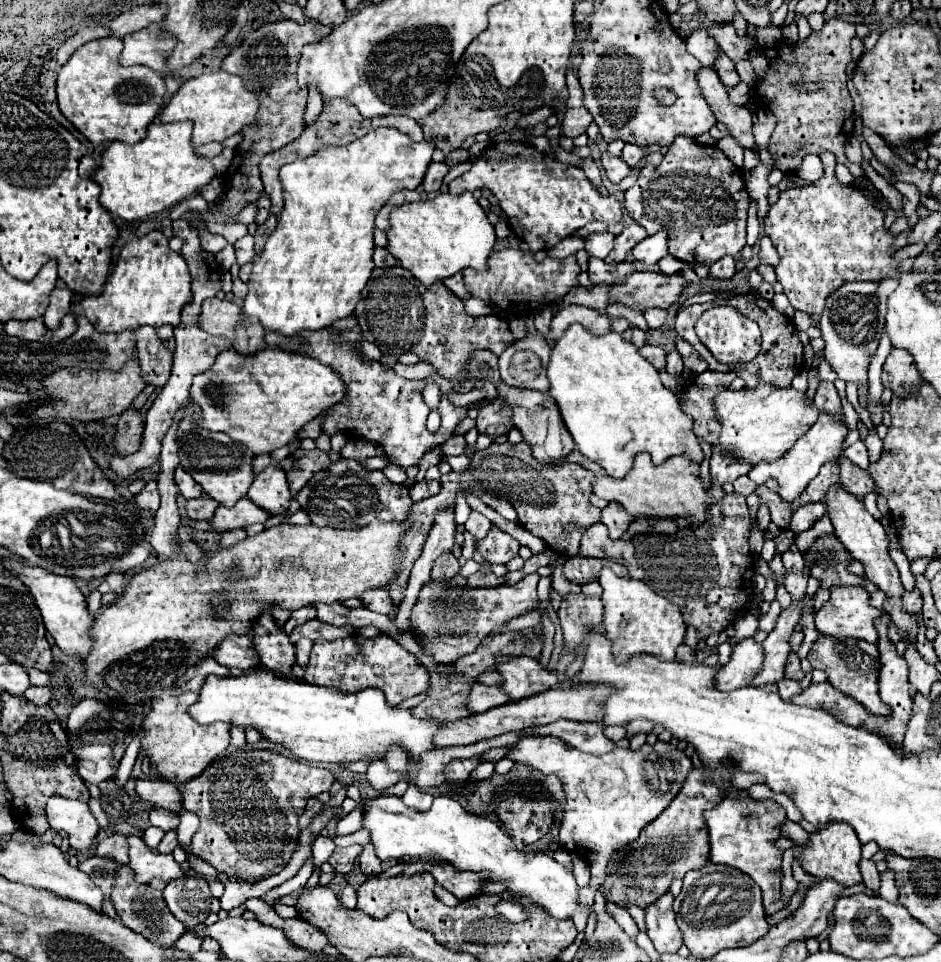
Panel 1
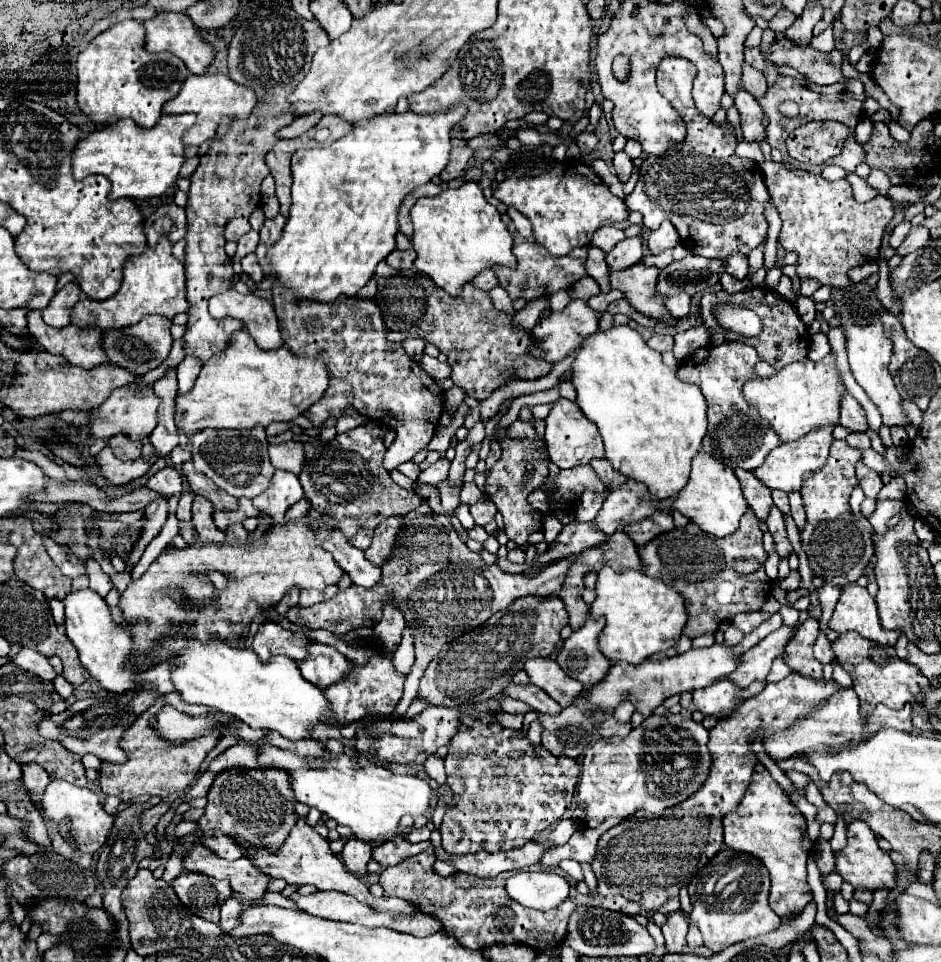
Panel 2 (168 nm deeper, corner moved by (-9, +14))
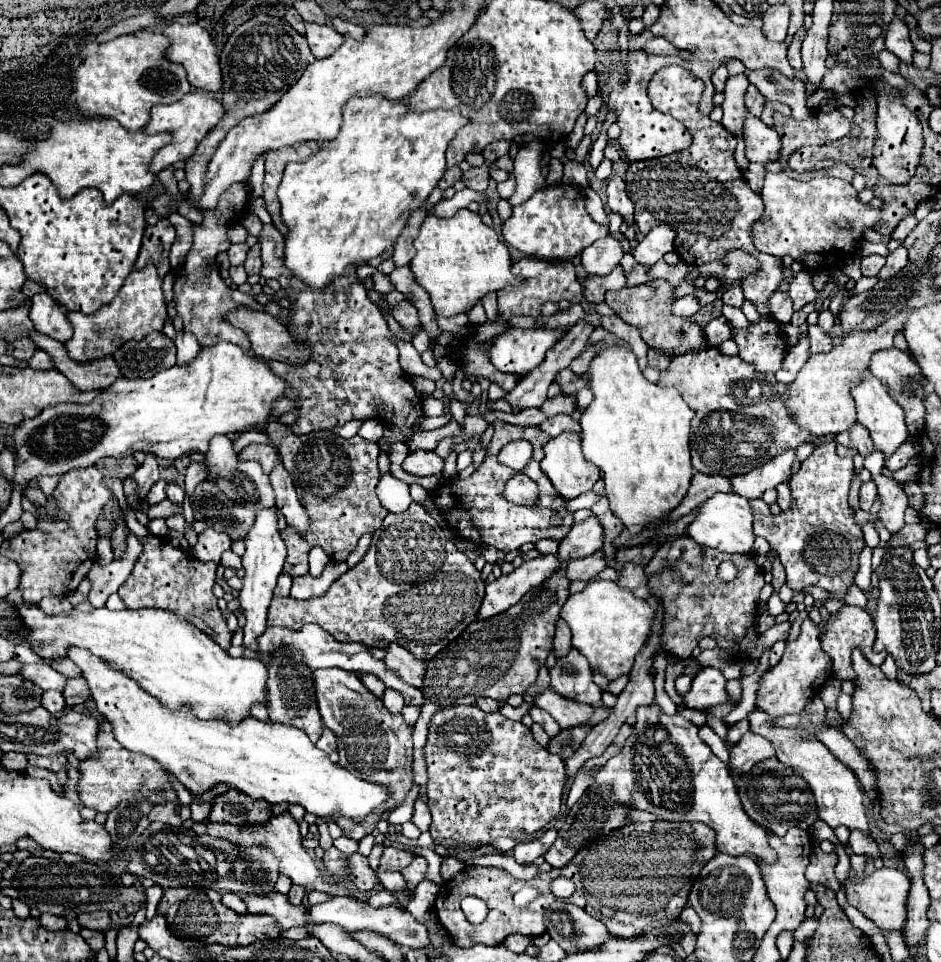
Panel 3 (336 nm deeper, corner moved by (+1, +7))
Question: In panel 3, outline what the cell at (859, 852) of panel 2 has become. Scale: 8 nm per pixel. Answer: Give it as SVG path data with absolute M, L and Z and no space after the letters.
M889 867L875 869L871 875L855 873L853 877L845 879L845 893L847 893L849 905L859 909L865 917L873 919L877 927L883 927L883 929L903 929L905 927L909 887L911 887L911 881L907 879L907 875L901 873L899 869L889 869Z

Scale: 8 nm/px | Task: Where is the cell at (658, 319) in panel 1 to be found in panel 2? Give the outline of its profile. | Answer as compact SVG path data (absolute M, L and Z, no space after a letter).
M675 294L667 298L667 310L675 316L675 318L683 318L689 314L691 308L691 296L689 294Z

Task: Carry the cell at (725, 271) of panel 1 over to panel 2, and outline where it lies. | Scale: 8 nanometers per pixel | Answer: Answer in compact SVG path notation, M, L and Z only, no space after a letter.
M731 254L731 258L727 258L725 260L727 262L727 274L729 276L733 276L733 278L737 278L737 280L743 280L745 276L747 276L747 268L749 268L749 264L747 264L747 258L745 256L741 256L741 254Z

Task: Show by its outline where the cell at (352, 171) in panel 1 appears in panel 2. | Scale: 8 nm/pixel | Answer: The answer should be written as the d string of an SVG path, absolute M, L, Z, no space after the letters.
M455 106L431 116L411 110L403 114L381 114L357 124L331 146L295 152L291 160L291 216L281 240L267 252L267 262L275 270L275 278L285 288L299 292L301 300L335 302L341 296L355 296L371 280L375 266L395 250L395 236L399 232L397 216L403 198L417 186L431 182L431 178L439 176L447 166L451 152L449 132L465 114L465 106Z

